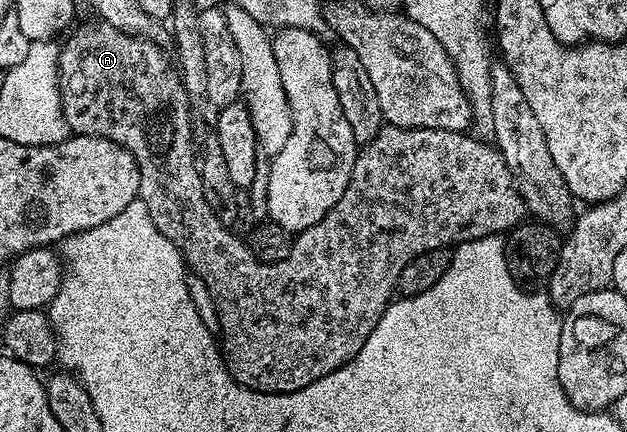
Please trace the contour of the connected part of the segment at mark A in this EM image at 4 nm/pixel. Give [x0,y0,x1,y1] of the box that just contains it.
[57,20,526,394]

